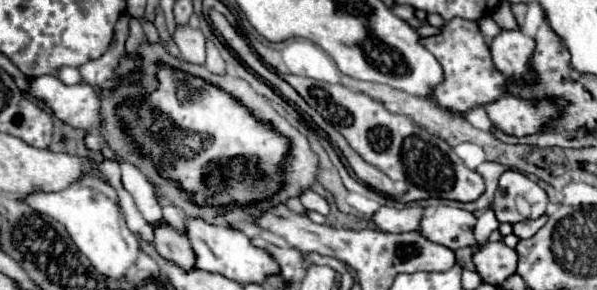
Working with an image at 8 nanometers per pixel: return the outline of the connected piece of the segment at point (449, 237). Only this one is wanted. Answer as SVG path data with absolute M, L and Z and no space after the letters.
M437 206L435 210L423 214L419 232L435 244L457 250L465 246L475 246L473 226L475 216L471 212L449 206Z

